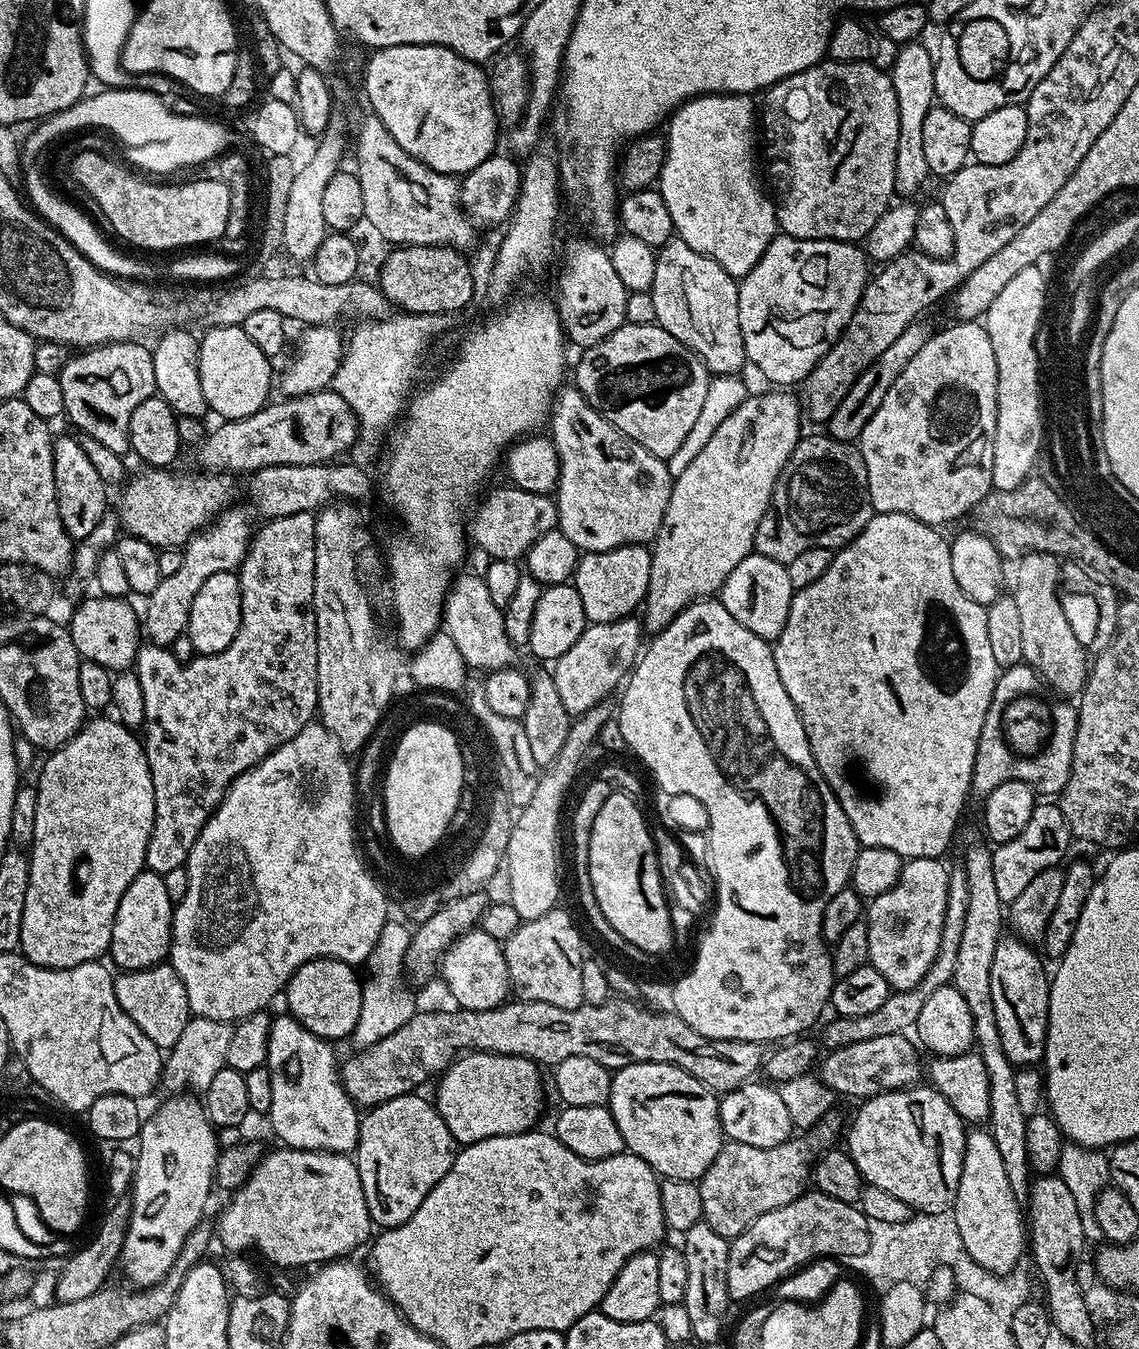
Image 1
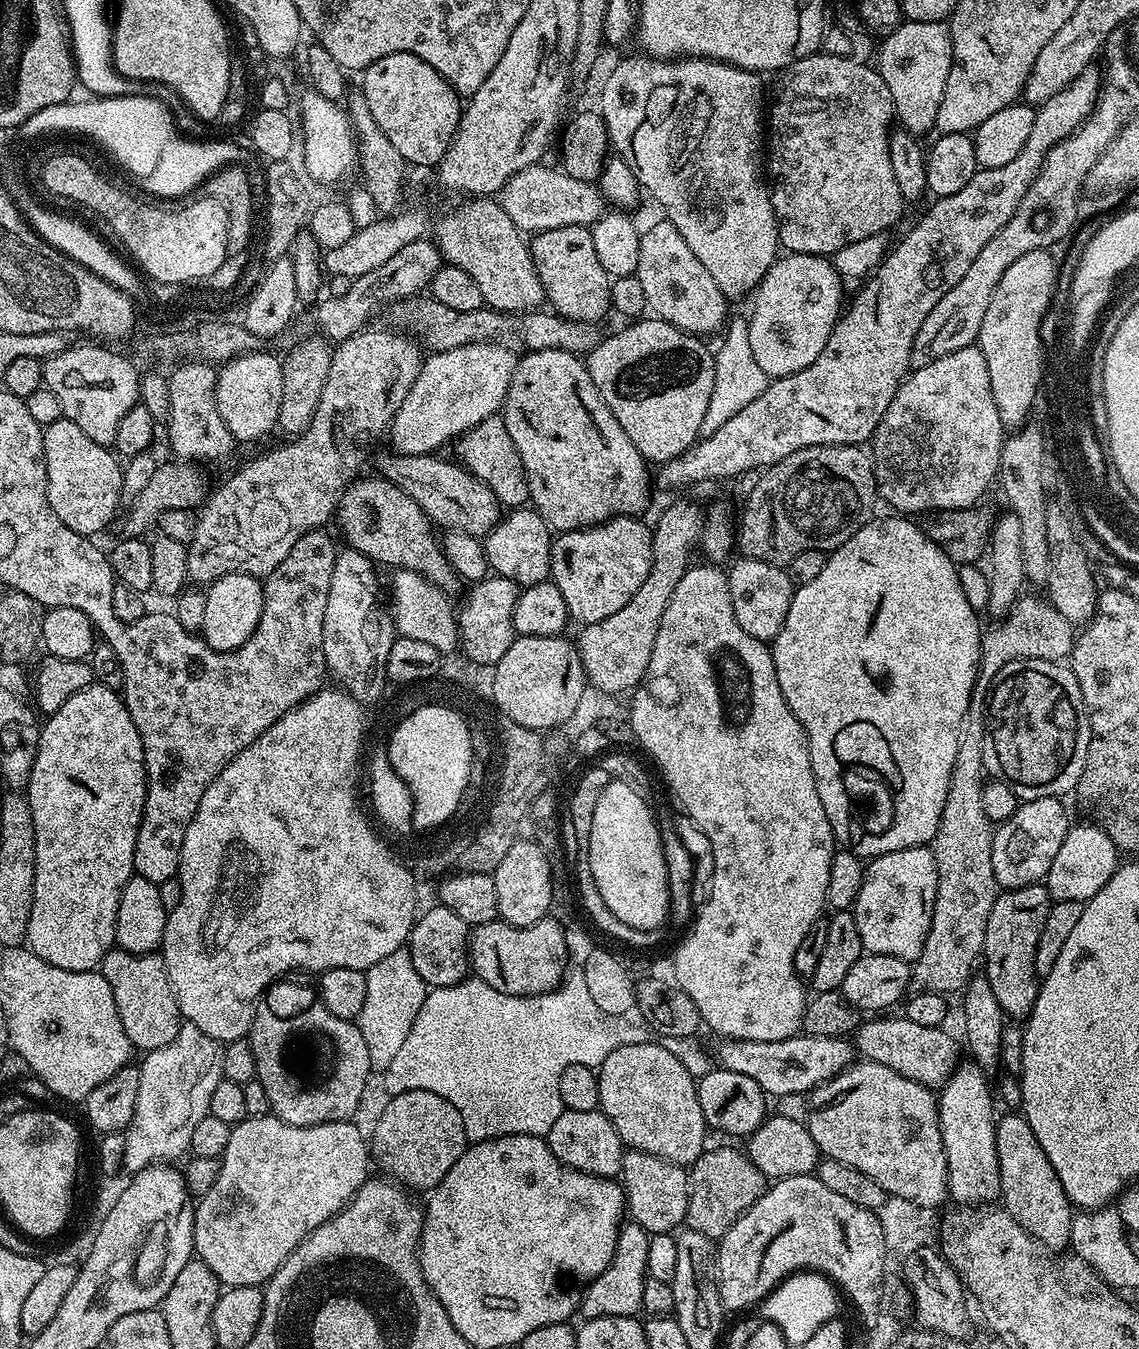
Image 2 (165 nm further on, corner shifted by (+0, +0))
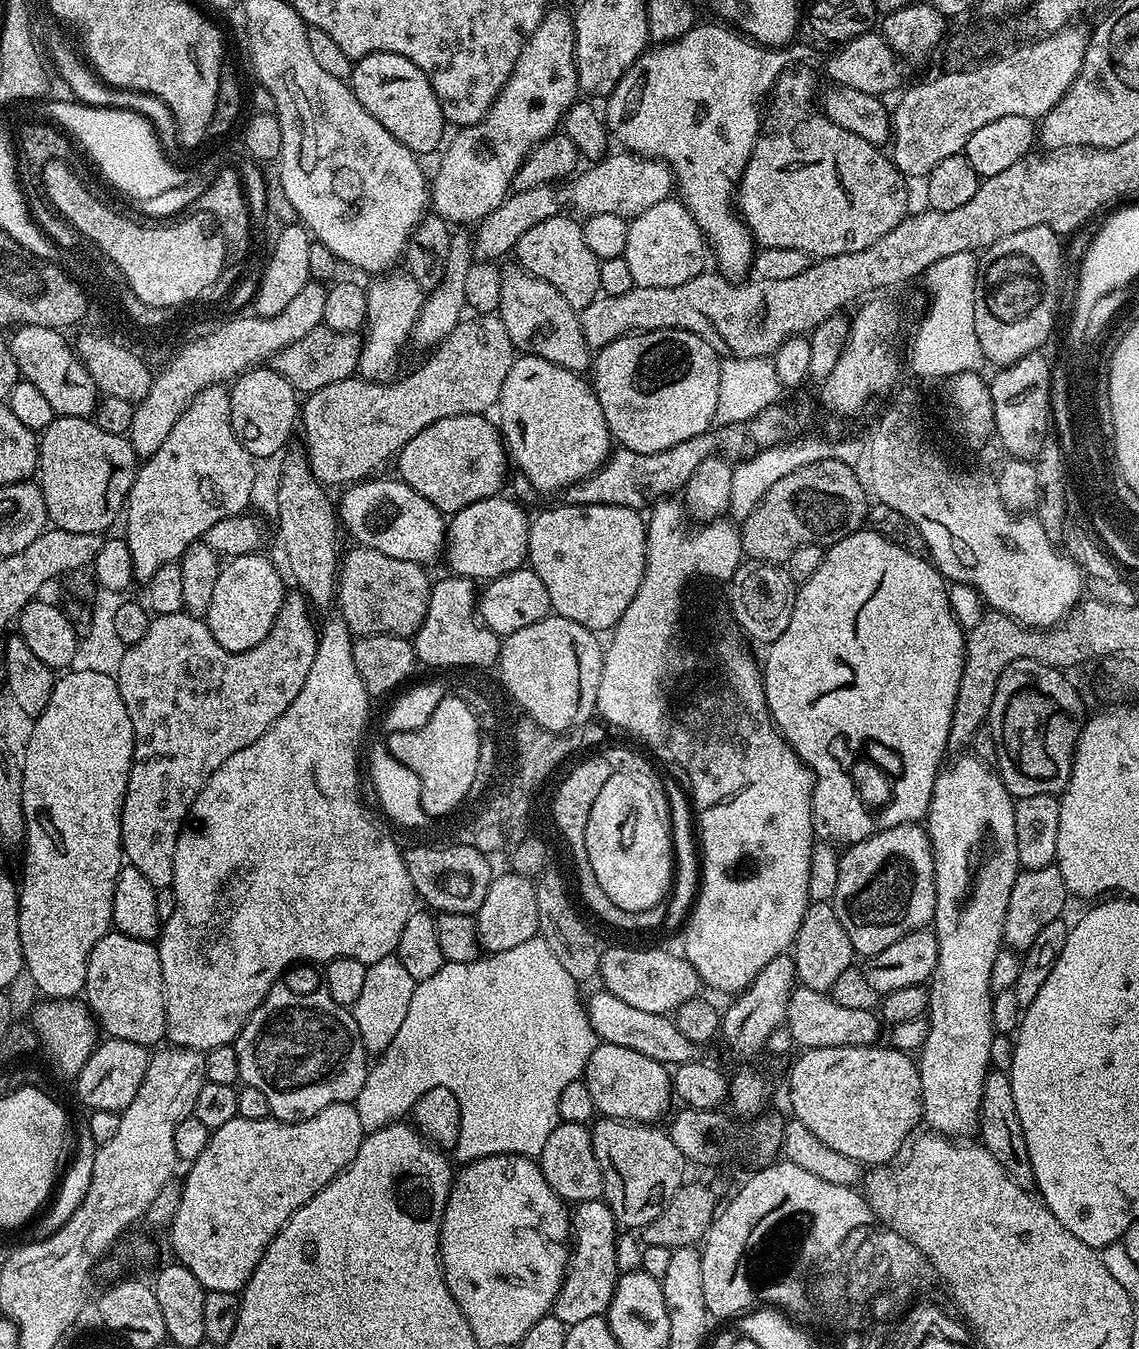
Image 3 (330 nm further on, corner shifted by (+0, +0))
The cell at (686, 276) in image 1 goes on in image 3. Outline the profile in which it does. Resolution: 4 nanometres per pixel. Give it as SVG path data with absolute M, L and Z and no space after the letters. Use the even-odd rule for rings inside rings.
M669 198L631 217L623 255L630 265L630 274L634 274L636 287L669 288L682 286L682 282L690 282L690 278L705 271L704 248L706 252L706 237L684 201Z

